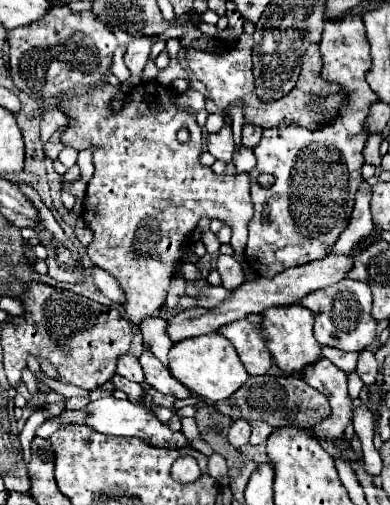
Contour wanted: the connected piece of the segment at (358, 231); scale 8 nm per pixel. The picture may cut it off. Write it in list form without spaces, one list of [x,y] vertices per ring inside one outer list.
[[[364,180],[356,192],[356,202],[348,228],[344,230],[344,234],[340,234],[336,246],[332,246],[334,254],[348,254],[356,242],[360,242],[362,238],[374,232],[374,222],[370,214],[370,194],[372,194],[372,186]]]

